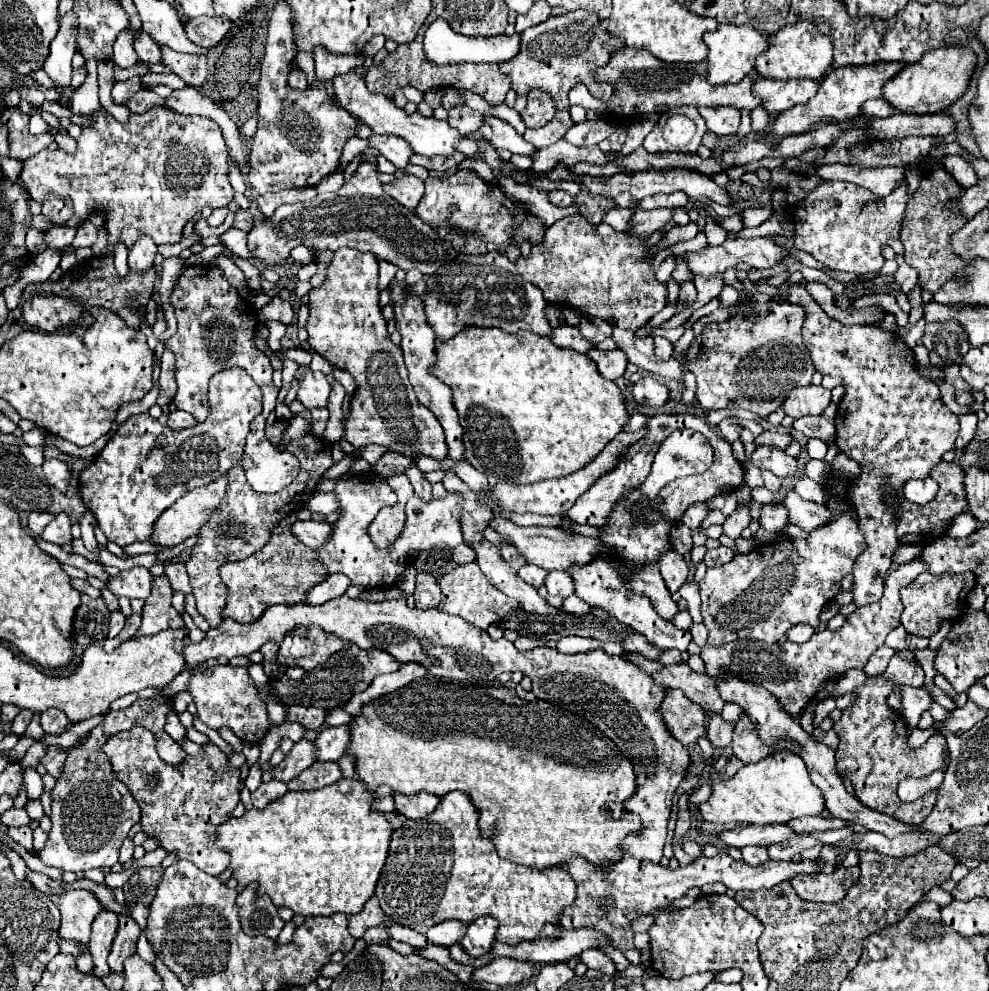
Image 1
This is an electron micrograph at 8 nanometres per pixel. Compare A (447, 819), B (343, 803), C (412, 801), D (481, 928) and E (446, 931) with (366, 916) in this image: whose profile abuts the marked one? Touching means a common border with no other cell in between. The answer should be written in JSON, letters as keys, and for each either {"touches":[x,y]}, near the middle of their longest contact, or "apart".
{"A":{"touches":[379,904]},"B":{"touches":[363,906]},"C":"apart","D":"apart","E":"apart"}

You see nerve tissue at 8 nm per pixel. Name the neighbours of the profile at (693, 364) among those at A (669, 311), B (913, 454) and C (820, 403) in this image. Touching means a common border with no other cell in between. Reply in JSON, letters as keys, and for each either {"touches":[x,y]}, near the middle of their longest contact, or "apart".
{"A":"apart","B":{"touches":[801,327]},"C":{"touches":[791,391]}}

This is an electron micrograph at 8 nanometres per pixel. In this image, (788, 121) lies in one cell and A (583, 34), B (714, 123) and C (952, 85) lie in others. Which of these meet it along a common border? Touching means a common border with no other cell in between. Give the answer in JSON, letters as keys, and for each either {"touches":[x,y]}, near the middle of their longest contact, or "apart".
{"A":"apart","B":"apart","C":{"touches":[889,79]}}

